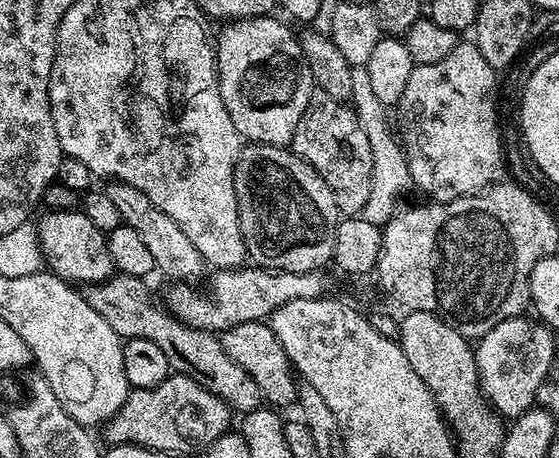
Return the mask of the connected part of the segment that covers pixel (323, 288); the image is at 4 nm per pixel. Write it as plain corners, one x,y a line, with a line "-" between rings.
243,266
219,268
210,280
210,296
194,288
190,282
174,282
166,292
165,307
177,320
205,332
221,334
227,328
240,326
240,322
265,321
280,306
296,302
300,298
323,299
330,288
330,276
326,268
307,272
275,272
268,268

